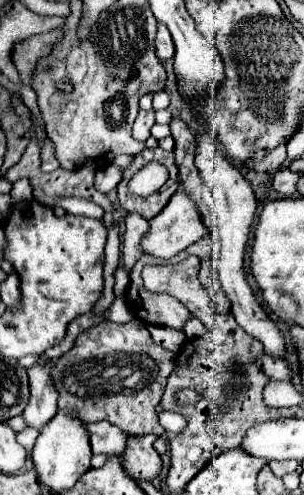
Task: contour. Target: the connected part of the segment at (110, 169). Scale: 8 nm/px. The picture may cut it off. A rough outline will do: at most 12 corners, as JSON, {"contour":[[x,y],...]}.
{"contour":[[109,162],[97,170],[95,188],[107,194],[123,180],[123,168]]}

